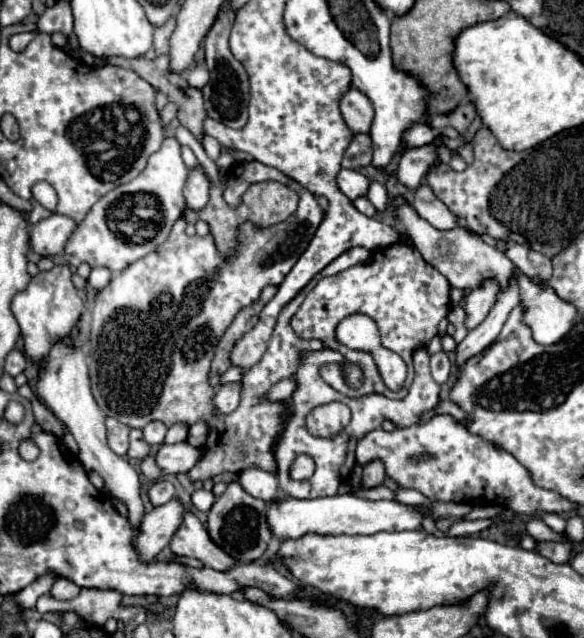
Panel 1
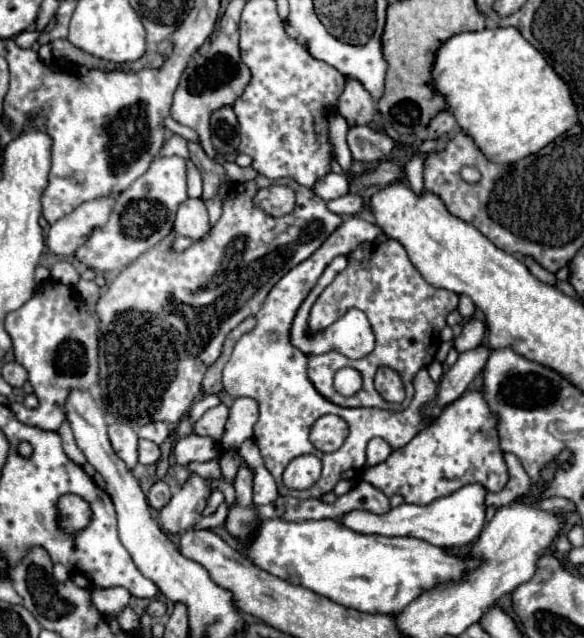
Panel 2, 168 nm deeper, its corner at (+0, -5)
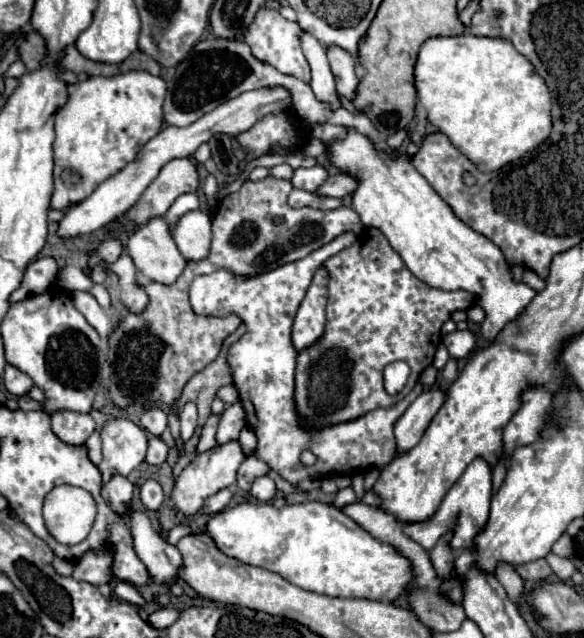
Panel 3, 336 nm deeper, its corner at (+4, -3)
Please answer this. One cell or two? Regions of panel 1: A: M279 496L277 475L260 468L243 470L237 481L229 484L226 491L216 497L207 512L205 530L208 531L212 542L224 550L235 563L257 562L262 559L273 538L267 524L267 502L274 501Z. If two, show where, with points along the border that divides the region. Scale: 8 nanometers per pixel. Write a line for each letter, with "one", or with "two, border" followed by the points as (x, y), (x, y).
A: two, border (237, 480), (251, 495), (266, 502)

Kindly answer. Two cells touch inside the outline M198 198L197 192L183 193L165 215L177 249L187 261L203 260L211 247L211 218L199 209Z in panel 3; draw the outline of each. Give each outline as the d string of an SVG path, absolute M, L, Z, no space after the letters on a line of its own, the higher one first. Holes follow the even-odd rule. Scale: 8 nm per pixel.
M197 192L183 193L176 198L176 201L174 201L172 207L168 209L165 215L165 220L169 222L170 228L173 229L175 227L175 224L179 221L179 217L183 216L184 213L199 209L200 199L198 198Z
M195 209L195 211L184 213L171 232L177 249L187 261L203 260L208 256L212 228L207 211Z

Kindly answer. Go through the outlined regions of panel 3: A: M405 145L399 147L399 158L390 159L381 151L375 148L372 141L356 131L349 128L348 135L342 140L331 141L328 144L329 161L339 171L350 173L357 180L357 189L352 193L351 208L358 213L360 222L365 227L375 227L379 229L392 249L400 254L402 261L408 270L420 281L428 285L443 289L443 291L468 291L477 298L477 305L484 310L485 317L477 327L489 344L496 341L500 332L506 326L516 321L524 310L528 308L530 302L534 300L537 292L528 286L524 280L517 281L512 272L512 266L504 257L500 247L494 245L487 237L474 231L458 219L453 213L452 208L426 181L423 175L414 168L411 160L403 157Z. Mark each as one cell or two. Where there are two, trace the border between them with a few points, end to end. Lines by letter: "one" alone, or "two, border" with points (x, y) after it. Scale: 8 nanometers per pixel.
A: one

